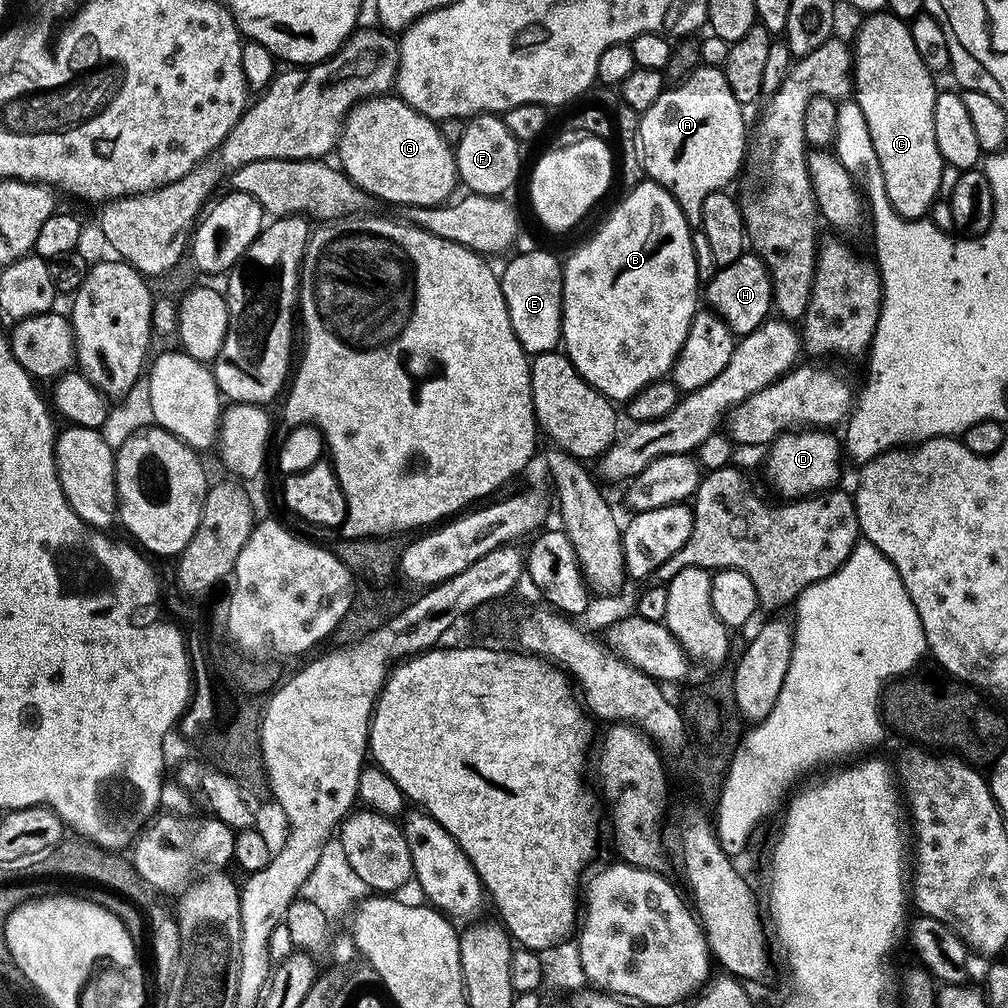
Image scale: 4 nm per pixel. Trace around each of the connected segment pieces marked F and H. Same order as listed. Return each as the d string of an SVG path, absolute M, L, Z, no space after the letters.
M481 114L465 123L459 140L454 144L456 174L469 193L503 197L516 184L520 176L521 141L516 139L509 121L500 114Z
M745 254L738 258L738 262L725 264L715 274L714 278L707 281L702 296L708 299L707 307L723 320L737 337L748 336L758 326L769 319L773 311L772 279L766 266L755 254Z

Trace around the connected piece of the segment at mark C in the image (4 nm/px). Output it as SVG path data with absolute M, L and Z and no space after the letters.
M887 10L863 19L864 25L856 32L856 48L854 44L854 99L866 116L893 208L910 220L919 220L929 215L946 170L934 132L938 86L914 47L905 21Z

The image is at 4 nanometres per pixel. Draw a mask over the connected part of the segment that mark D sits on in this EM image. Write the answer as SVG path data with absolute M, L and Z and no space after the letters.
M811 426L801 427L799 430L781 432L771 444L767 445L767 456L762 465L762 471L768 475L772 488L780 498L799 498L811 496L833 487L832 484L840 476L840 452L842 456L842 444L839 439L832 437L831 431Z

